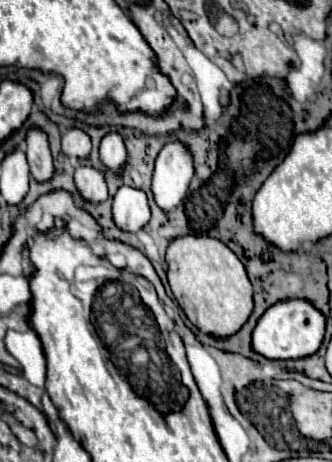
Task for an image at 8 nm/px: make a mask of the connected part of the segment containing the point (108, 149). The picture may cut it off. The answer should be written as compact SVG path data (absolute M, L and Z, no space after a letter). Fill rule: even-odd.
M107 133L107 135L101 139L99 153L101 153L103 165L107 165L107 167L113 169L115 173L119 173L119 169L125 165L125 159L127 159L123 135L121 135L121 133Z

